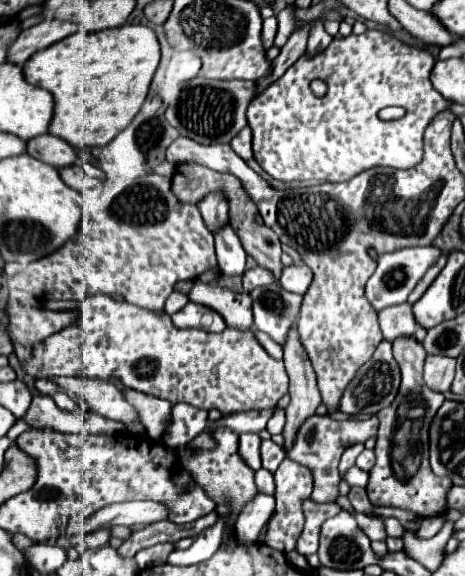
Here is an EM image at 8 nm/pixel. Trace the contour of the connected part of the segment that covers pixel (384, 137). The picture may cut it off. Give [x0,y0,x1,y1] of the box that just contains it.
[247,29,449,181]

